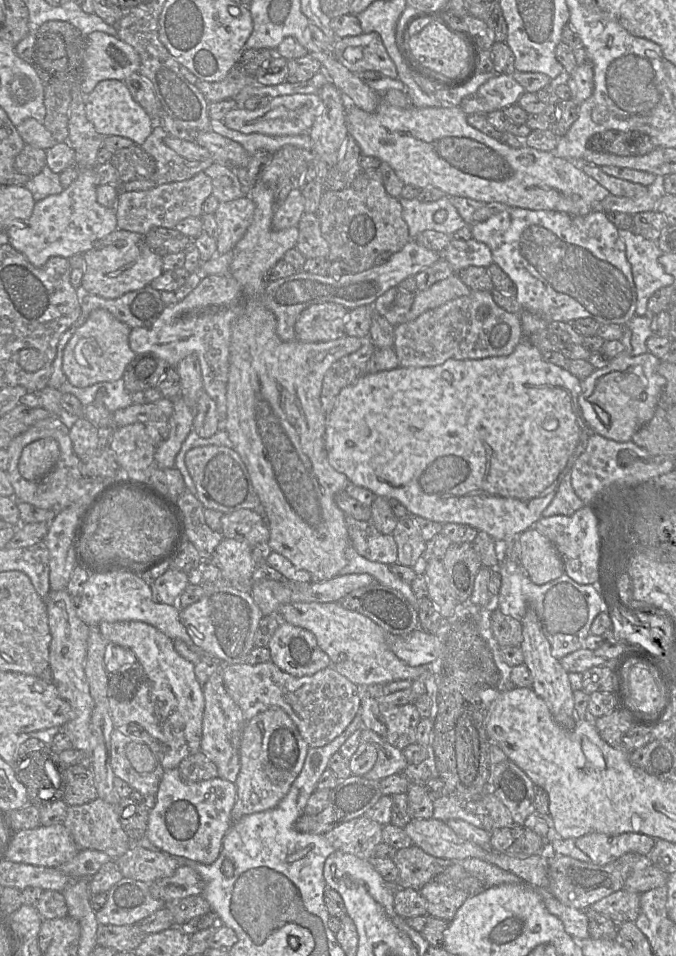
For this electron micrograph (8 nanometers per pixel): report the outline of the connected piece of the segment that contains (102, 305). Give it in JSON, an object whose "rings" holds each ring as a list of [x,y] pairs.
{"rings":[[[151,285],[145,286],[139,290],[131,291],[123,296],[116,299],[105,299],[96,295],[91,295],[87,293],[82,293],[81,295],[81,314],[79,318],[72,324],[72,326],[66,330],[66,332],[62,335],[57,345],[57,353],[55,359],[52,363],[52,375],[48,382],[48,386],[51,388],[58,389],[66,382],[67,378],[63,373],[62,362],[63,362],[63,351],[66,344],[72,338],[75,331],[82,326],[90,313],[96,309],[104,309],[110,312],[117,320],[126,324],[131,329],[137,327],[147,327],[151,325],[162,313],[165,305],[161,299],[161,293]]]}

